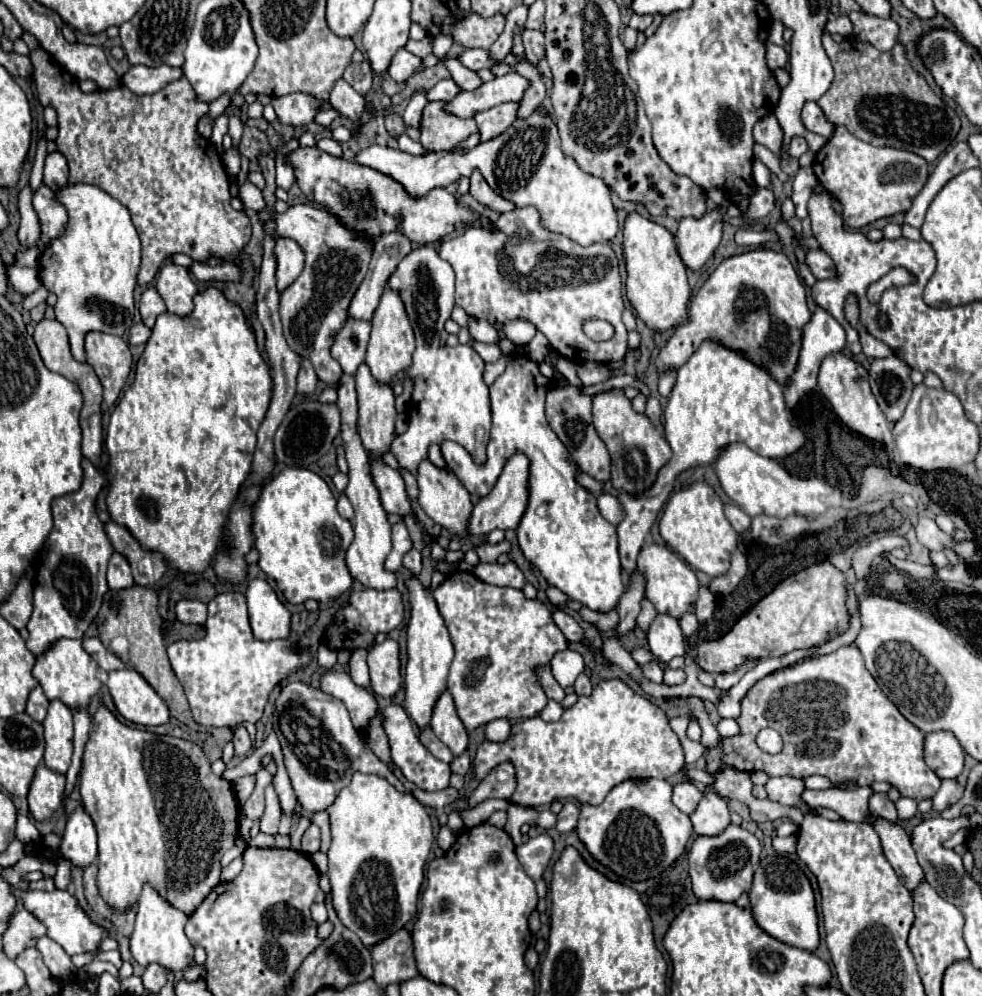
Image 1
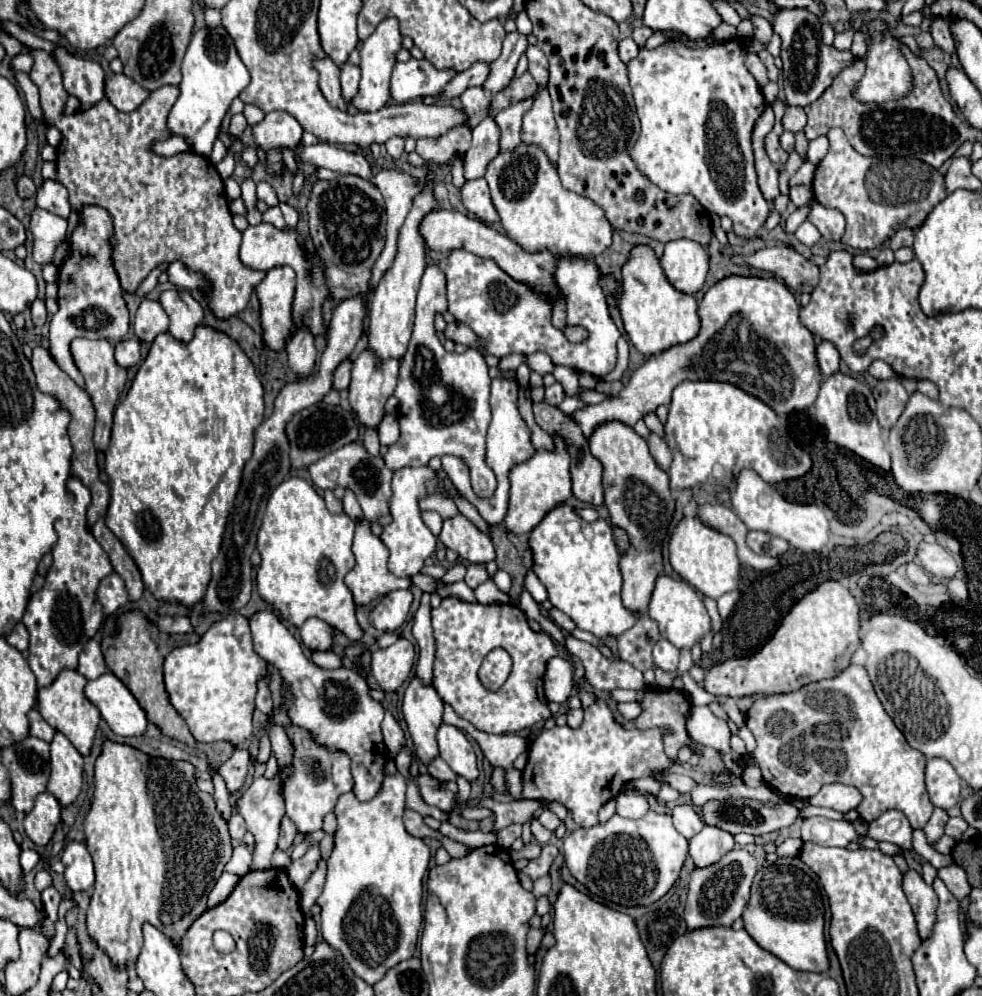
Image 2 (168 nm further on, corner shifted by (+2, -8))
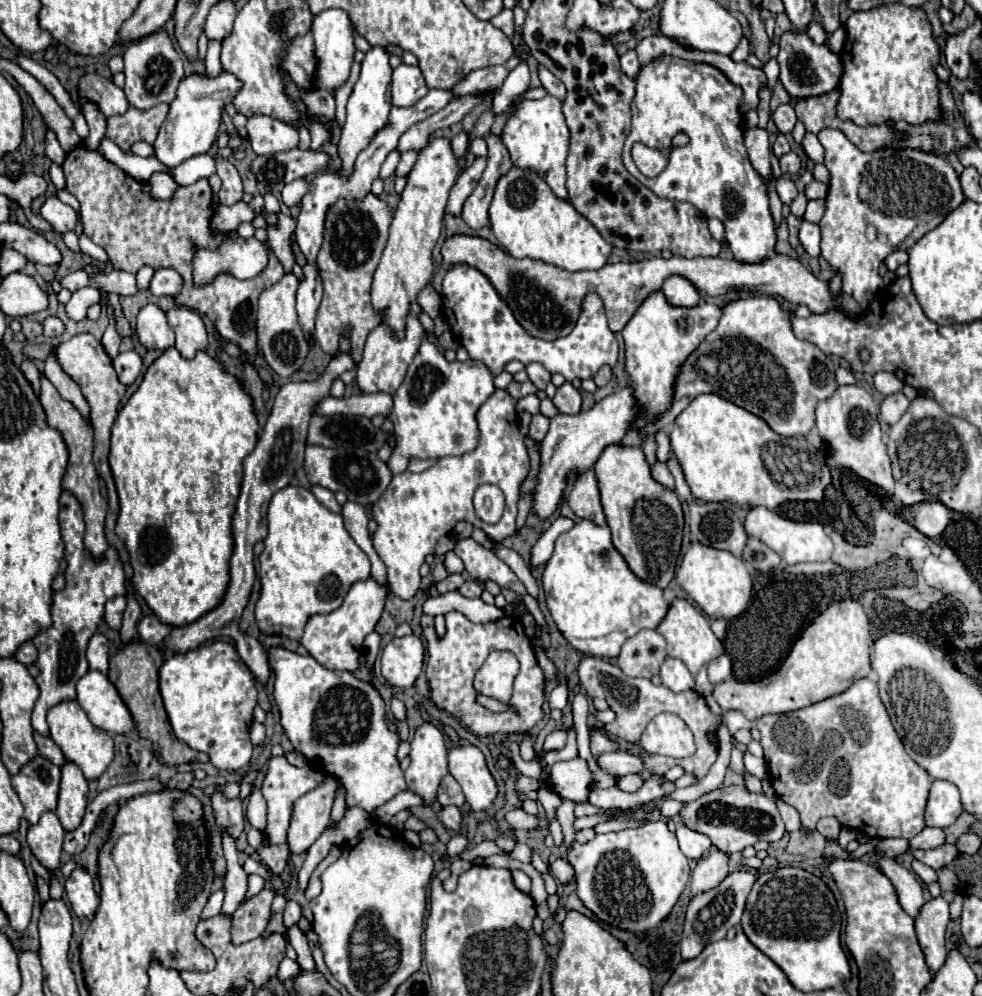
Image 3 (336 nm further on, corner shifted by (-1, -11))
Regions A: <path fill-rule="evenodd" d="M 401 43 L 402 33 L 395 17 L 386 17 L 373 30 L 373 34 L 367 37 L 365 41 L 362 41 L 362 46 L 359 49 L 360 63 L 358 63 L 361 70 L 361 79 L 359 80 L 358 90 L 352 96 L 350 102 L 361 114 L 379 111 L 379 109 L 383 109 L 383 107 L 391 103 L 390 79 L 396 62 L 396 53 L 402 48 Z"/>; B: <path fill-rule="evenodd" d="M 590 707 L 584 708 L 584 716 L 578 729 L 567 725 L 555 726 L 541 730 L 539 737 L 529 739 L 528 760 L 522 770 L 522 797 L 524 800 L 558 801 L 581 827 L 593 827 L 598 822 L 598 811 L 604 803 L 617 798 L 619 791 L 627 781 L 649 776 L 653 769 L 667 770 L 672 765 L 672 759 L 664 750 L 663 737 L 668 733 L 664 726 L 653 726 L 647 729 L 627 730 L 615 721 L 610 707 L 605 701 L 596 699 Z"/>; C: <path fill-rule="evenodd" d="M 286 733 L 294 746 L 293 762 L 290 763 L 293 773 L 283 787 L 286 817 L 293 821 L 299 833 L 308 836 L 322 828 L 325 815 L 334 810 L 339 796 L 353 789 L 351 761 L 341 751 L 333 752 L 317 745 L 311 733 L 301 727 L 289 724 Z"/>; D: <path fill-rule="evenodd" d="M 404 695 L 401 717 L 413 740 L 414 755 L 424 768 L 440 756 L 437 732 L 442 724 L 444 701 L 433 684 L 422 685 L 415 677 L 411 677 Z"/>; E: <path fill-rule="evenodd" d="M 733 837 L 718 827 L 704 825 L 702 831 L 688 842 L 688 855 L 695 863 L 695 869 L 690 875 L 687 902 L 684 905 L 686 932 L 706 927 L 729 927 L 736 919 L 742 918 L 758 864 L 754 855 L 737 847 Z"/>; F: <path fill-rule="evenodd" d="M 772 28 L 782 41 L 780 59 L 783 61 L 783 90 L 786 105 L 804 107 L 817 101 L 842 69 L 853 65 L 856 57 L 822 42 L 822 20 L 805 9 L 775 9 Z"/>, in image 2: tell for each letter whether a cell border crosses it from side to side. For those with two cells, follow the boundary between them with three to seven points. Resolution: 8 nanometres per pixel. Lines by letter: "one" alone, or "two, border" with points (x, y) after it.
A: one
B: one
C: one
D: one
E: two, border (736, 847), (729, 850), (717, 862), (695, 868)
F: one

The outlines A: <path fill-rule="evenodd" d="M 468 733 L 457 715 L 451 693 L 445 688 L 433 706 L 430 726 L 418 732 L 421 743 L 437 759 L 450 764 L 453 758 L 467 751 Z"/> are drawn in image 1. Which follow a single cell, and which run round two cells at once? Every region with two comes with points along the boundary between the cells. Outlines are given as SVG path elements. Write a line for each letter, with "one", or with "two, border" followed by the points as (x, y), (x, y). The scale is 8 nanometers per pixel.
A: two, border (430, 726), (432, 732), (449, 749), (454, 757)

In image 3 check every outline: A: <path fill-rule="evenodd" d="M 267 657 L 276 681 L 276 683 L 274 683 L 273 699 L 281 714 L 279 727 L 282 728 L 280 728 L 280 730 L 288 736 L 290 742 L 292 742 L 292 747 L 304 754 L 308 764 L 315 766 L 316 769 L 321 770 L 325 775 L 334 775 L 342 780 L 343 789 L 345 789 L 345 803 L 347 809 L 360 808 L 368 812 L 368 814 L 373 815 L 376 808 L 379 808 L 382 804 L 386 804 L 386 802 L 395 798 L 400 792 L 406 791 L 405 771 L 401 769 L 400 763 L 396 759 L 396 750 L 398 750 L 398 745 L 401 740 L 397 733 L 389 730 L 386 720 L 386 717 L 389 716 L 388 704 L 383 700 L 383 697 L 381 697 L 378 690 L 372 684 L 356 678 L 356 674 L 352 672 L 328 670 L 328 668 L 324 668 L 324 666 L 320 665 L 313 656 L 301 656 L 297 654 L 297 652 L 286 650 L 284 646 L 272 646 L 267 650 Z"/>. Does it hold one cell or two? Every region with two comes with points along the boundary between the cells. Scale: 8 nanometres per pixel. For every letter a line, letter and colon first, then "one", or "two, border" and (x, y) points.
A: one

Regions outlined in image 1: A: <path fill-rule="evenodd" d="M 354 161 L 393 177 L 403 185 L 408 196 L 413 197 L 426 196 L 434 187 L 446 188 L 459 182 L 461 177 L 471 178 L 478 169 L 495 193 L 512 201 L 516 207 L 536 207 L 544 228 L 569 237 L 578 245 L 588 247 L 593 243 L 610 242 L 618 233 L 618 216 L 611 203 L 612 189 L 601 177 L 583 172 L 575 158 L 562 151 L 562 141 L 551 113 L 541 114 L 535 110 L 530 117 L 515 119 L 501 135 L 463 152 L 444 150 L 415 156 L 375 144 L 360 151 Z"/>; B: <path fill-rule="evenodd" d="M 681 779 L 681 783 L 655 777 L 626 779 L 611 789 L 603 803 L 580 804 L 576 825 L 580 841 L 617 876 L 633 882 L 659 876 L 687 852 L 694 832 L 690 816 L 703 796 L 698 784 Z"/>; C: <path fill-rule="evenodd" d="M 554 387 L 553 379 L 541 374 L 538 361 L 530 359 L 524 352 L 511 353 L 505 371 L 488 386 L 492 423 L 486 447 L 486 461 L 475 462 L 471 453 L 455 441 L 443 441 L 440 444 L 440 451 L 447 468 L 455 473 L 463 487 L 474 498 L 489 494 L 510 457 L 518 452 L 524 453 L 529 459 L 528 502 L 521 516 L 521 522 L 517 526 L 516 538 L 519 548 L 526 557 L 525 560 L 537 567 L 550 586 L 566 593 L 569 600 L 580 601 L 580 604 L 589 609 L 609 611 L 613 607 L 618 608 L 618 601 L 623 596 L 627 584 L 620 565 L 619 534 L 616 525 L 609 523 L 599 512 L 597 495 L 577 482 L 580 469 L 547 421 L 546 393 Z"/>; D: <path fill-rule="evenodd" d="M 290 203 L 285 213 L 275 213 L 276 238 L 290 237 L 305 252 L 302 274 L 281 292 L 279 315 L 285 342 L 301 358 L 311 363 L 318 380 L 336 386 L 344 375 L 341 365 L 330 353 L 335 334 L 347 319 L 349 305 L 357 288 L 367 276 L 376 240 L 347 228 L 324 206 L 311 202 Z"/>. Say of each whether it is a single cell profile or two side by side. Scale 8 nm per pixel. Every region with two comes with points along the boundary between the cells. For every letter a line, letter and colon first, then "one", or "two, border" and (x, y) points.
A: one
B: two, border (673, 782), (671, 784), (672, 802), (680, 810), (690, 815)
C: one
D: one

